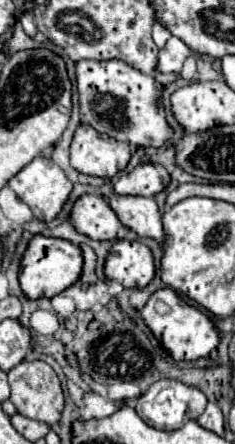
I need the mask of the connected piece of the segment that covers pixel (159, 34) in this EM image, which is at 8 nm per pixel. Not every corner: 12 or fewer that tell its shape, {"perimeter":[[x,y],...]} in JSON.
{"perimeter":[[156,21],[154,43],[162,49],[170,37],[170,31]]}

